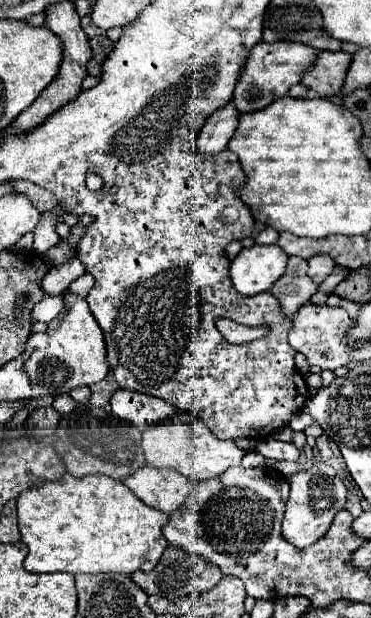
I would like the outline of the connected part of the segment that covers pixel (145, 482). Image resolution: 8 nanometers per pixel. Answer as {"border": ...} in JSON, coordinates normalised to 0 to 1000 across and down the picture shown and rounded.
{"border":[[[380,756],[332,778],[391,817],[450,833],[477,827],[515,801],[520,782],[466,759]]]}

